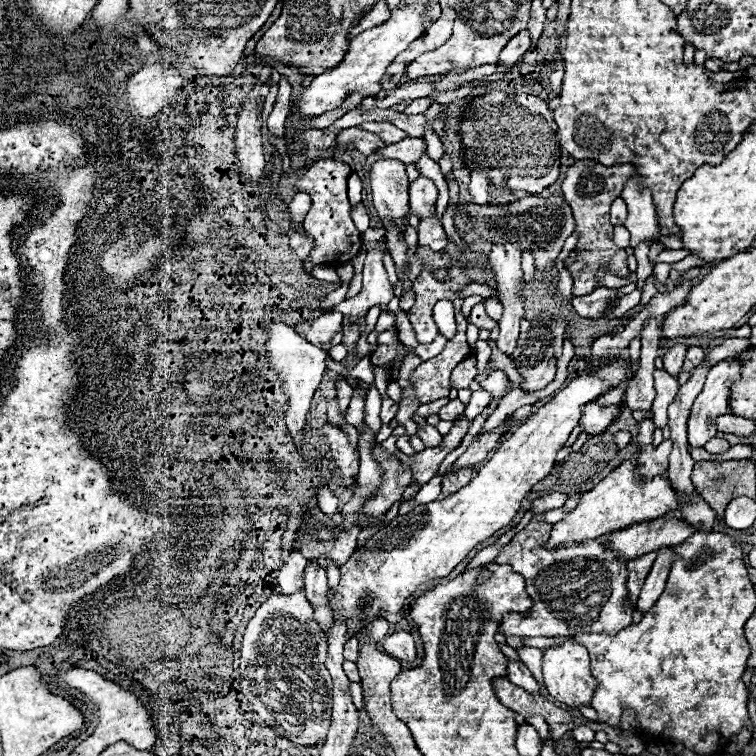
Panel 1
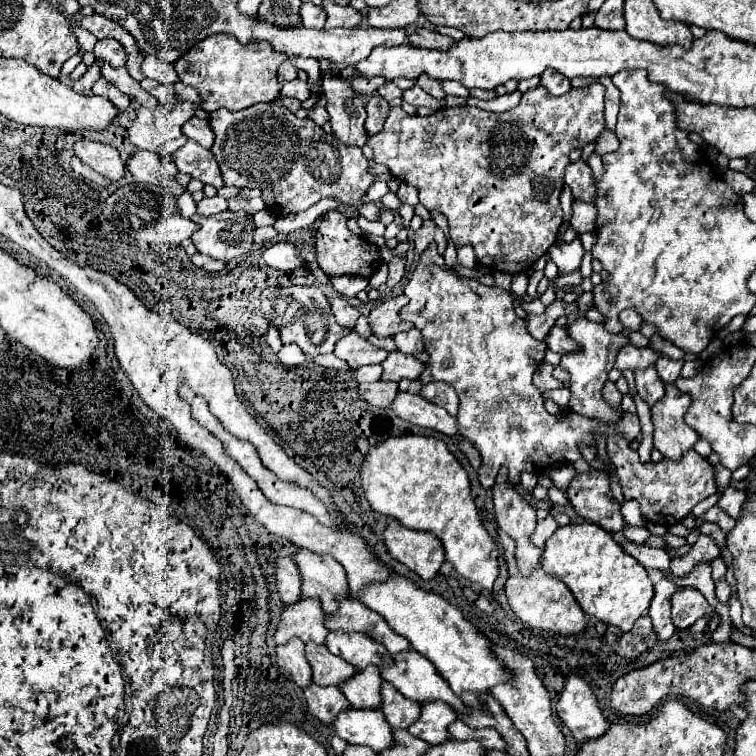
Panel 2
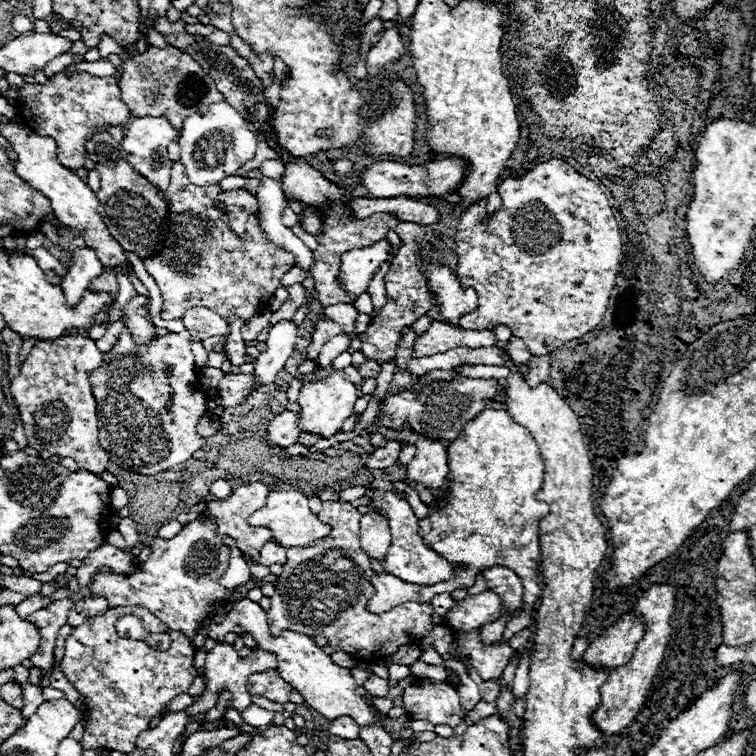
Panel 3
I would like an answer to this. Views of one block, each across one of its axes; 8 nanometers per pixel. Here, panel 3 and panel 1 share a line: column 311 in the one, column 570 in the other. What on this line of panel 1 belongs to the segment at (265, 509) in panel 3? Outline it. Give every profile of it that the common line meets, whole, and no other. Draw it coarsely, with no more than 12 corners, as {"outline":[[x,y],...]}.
{"outline":[[622,462],[554,524],[542,548],[594,540],[678,510],[667,473]]}

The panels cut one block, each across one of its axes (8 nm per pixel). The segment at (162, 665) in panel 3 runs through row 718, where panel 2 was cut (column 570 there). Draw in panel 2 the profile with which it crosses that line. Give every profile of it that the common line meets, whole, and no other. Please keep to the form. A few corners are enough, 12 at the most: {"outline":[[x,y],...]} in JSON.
{"outline":[[604,86],[502,114],[392,108],[368,138],[448,218],[520,274],[556,242],[568,154]]}

